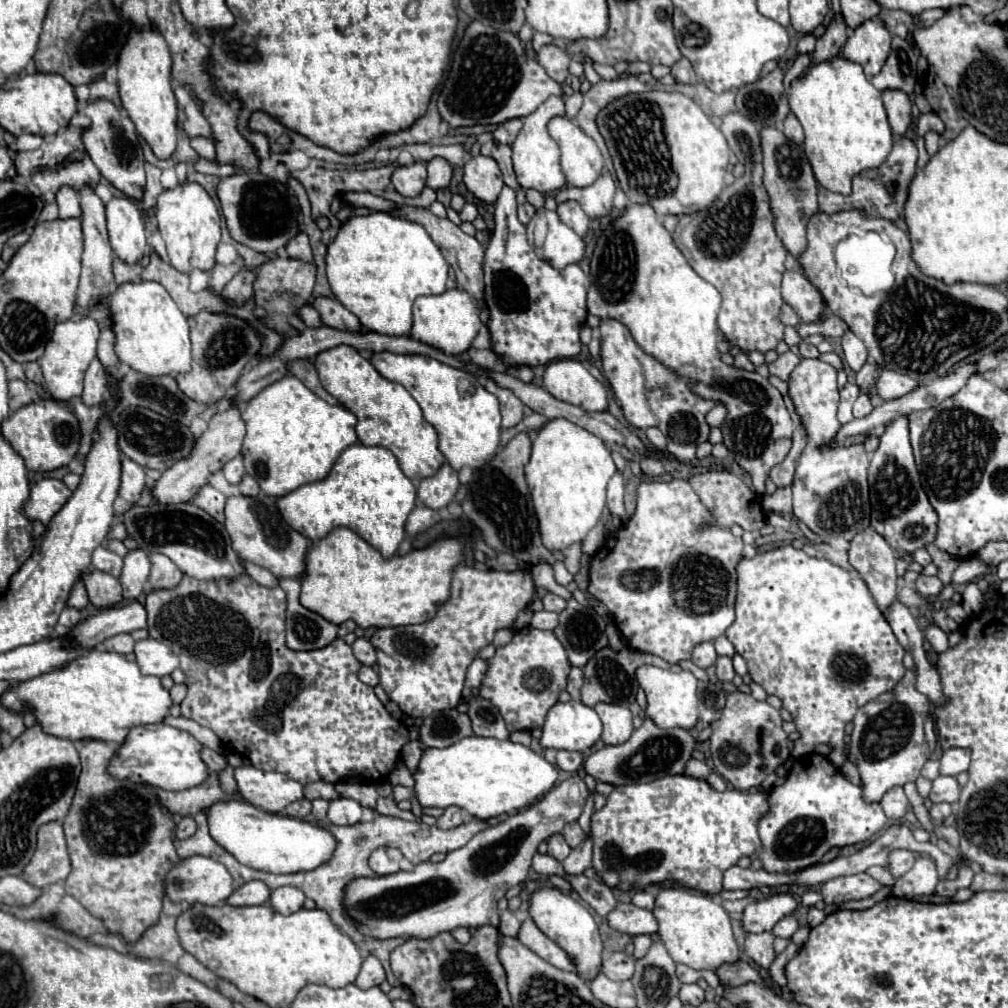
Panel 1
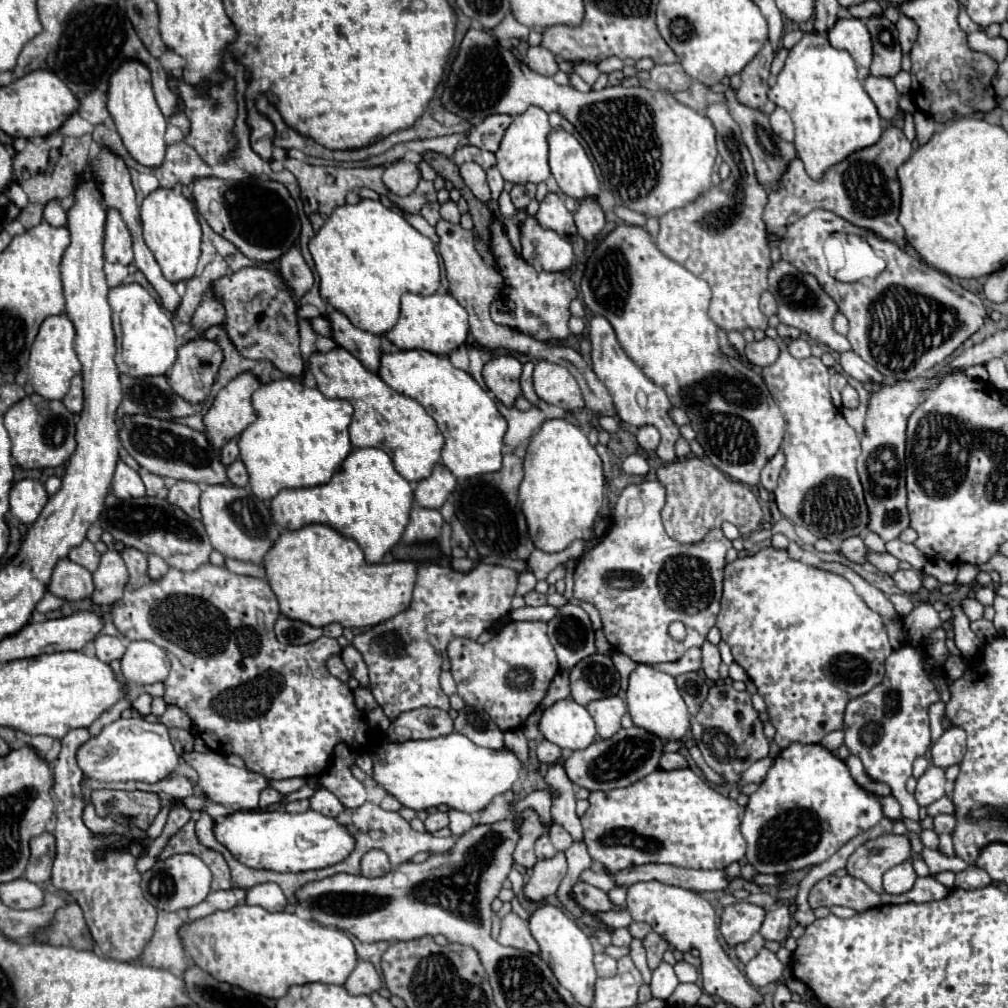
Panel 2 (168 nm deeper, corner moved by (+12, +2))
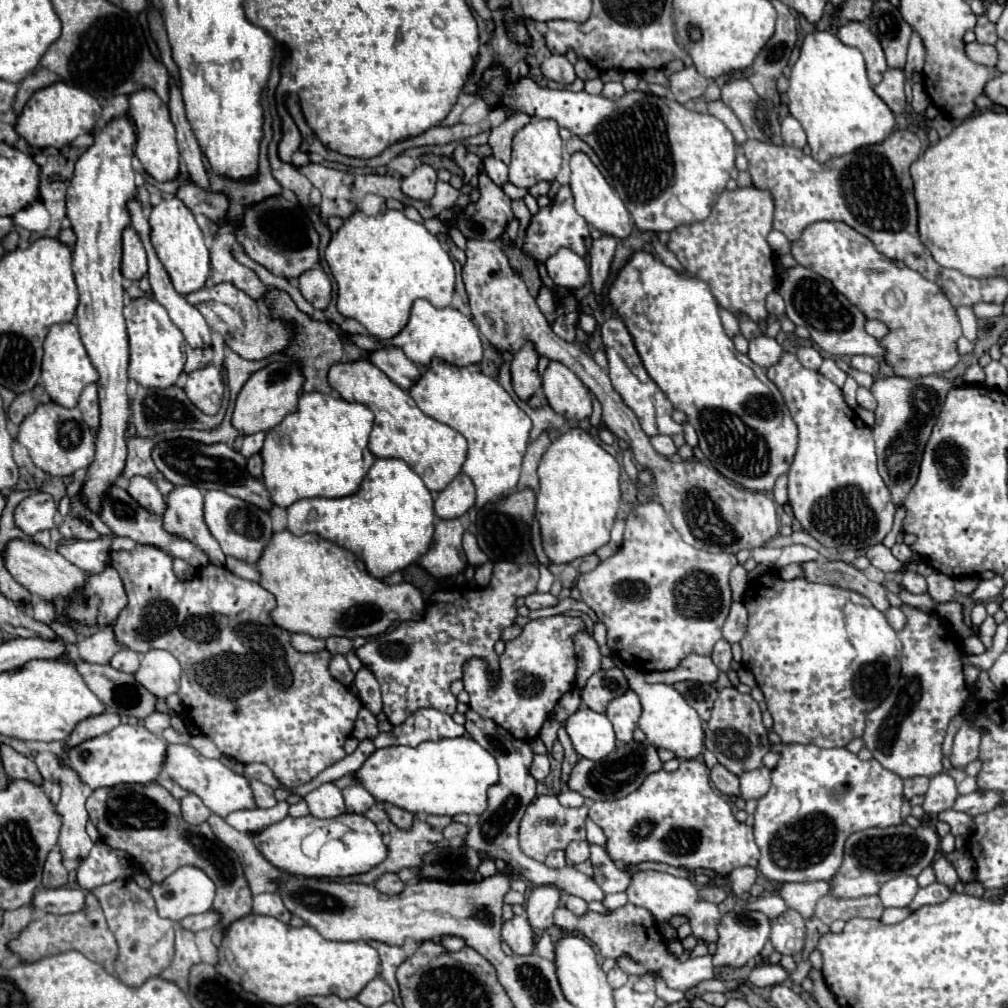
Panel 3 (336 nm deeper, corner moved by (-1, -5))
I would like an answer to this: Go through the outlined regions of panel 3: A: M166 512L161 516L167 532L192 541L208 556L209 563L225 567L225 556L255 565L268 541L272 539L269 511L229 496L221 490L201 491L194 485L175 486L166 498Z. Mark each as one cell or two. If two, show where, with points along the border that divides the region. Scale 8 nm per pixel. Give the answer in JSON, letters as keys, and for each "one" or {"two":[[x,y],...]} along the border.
{"A":{"two":[[203,491],[203,522],[225,555]]}}

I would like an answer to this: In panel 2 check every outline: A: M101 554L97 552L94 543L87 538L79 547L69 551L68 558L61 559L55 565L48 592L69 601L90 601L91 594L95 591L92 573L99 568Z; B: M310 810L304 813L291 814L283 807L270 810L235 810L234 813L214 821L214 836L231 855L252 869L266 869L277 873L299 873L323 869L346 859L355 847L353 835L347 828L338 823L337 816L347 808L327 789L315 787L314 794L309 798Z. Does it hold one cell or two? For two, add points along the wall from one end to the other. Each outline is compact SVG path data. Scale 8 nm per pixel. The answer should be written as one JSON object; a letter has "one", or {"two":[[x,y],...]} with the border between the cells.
{"A":{"two":[[68,558],[81,564],[91,573]]},"B":{"two":[[310,810],[316,810],[326,816],[335,818]]}}

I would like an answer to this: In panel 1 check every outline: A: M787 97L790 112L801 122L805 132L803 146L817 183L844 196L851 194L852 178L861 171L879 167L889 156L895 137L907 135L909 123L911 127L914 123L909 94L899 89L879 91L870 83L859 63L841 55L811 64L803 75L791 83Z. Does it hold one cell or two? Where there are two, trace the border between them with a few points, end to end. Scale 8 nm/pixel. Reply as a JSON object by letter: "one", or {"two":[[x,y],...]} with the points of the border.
{"A":{"two":[[882,92],[882,105],[886,113],[888,125],[895,136]]}}

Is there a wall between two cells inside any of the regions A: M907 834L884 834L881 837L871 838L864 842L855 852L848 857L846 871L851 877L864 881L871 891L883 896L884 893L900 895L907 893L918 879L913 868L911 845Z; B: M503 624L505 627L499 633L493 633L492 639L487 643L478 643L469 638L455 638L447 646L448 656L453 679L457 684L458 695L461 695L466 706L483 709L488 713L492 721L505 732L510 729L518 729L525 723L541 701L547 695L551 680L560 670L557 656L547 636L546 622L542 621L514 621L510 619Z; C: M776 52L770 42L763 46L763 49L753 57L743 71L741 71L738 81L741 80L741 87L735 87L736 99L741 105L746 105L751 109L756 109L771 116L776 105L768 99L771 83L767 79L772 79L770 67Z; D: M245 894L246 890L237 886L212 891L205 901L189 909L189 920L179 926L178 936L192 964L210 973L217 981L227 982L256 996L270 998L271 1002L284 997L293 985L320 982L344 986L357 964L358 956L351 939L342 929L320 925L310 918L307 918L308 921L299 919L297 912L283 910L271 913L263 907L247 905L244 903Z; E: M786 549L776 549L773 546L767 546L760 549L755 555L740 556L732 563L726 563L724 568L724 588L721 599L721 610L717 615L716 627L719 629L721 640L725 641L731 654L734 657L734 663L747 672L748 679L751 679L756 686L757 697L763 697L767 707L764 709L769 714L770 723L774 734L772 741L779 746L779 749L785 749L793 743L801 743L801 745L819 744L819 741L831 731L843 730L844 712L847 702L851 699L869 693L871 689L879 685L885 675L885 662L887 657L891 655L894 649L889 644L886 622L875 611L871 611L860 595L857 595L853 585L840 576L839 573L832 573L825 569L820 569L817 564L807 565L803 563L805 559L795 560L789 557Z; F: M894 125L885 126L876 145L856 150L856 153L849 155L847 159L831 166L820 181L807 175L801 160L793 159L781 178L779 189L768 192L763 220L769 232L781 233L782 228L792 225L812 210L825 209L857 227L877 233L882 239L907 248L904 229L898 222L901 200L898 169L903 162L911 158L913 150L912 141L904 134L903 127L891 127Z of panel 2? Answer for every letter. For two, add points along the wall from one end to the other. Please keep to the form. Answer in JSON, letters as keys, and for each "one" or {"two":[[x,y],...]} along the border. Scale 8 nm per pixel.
{"A":{"two":[[911,859],[896,864],[883,875],[882,887],[884,892]]},"B":"one","C":"one","D":{"two":[[243,902],[227,910],[215,910],[200,918],[189,920]]},"E":"one","F":"one"}

